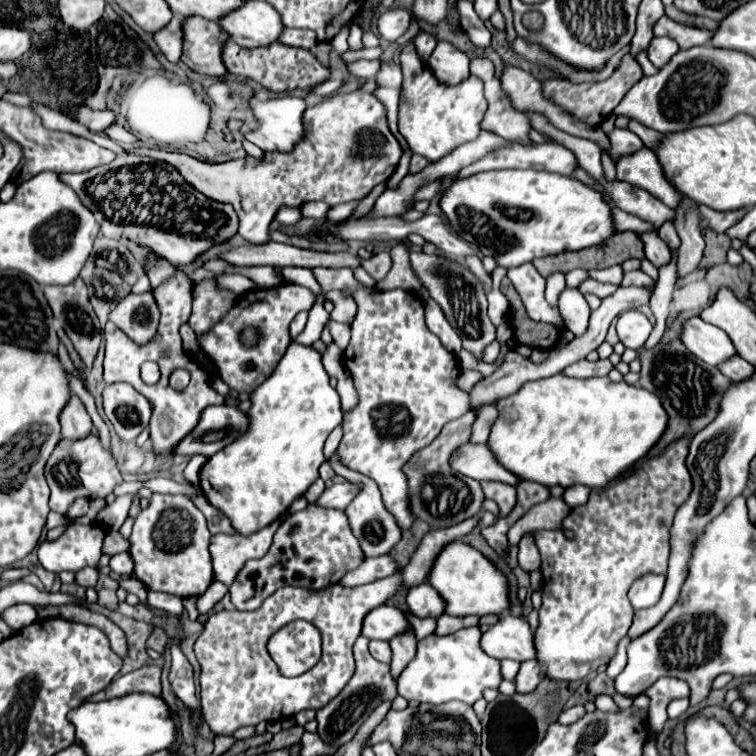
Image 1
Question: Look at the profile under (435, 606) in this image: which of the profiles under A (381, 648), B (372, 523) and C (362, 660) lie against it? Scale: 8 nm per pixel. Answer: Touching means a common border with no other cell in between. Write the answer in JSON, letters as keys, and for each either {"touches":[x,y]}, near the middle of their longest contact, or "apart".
{"A":"apart","B":"apart","C":"apart"}

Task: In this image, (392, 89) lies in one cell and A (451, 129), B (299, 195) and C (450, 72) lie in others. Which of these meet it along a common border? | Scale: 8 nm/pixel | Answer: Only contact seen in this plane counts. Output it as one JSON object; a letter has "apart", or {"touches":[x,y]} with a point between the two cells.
{"A":{"touches":[398,106]},"B":{"touches":[387,121]},"C":"apart"}

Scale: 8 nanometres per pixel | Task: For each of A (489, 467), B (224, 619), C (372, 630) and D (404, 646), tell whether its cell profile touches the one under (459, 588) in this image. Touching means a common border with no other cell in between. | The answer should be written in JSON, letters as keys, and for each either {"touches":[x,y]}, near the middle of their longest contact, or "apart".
{"A":"apart","B":{"touches":[438,554]},"C":"apart","D":"apart"}

